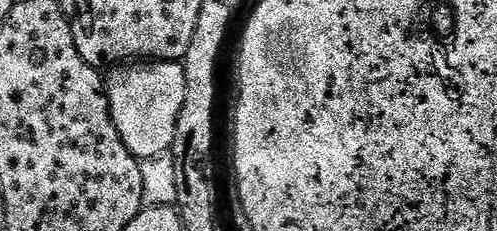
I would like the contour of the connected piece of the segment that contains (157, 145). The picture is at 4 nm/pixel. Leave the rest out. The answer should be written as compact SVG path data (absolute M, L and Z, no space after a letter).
M127 62L106 73L107 101L121 142L142 162L170 153L177 118L185 106L185 70L179 62Z

